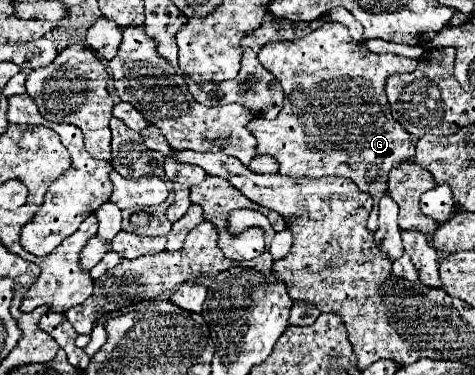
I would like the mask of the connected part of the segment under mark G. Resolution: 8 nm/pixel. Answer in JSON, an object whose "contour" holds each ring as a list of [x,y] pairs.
{"contour":[[[325,21],[311,35],[295,41],[271,41],[263,45],[259,53],[261,65],[273,73],[285,91],[285,105],[273,121],[249,121],[247,129],[257,139],[257,155],[269,155],[279,163],[281,175],[295,177],[325,177],[341,175],[351,179],[361,191],[369,193],[375,201],[371,215],[367,219],[369,231],[377,229],[377,203],[387,191],[387,175],[391,167],[409,161],[415,155],[415,145],[411,135],[393,119],[387,97],[385,81],[393,73],[413,71],[417,59],[407,59],[399,55],[375,55],[349,37],[345,25],[337,21]]]}

